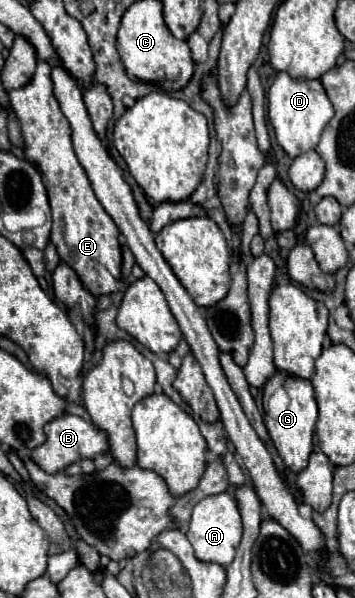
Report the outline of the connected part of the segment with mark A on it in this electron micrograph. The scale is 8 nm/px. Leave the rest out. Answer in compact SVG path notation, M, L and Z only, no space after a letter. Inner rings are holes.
M228 493L204 497L192 511L190 529L188 529L186 537L192 543L196 557L200 561L212 561L212 563L218 563L224 567L230 565L236 555L236 547L240 545L240 539L242 539L242 519L240 519L236 499Z

